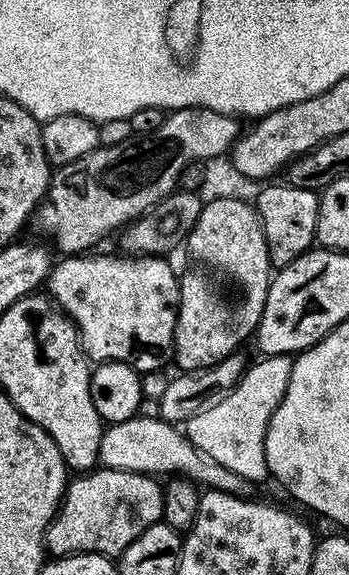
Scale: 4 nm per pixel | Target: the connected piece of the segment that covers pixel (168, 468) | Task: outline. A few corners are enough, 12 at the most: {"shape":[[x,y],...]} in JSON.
{"shape":[[137,414],[108,424],[105,468],[253,495],[253,481],[192,445],[177,425]]}

